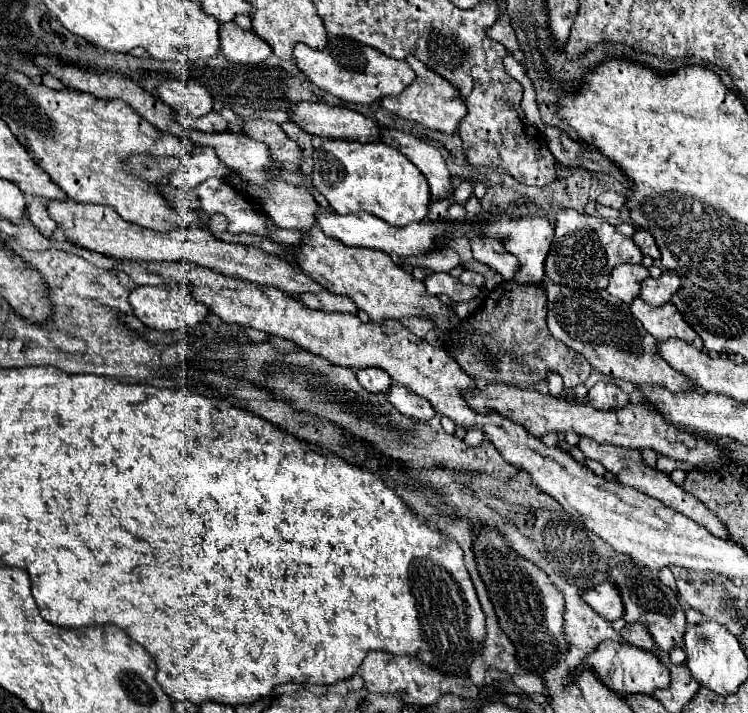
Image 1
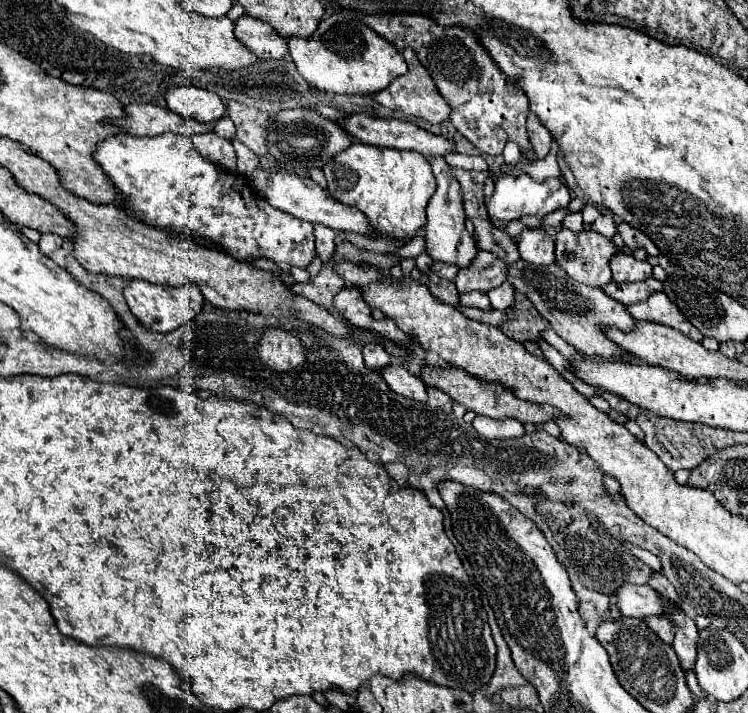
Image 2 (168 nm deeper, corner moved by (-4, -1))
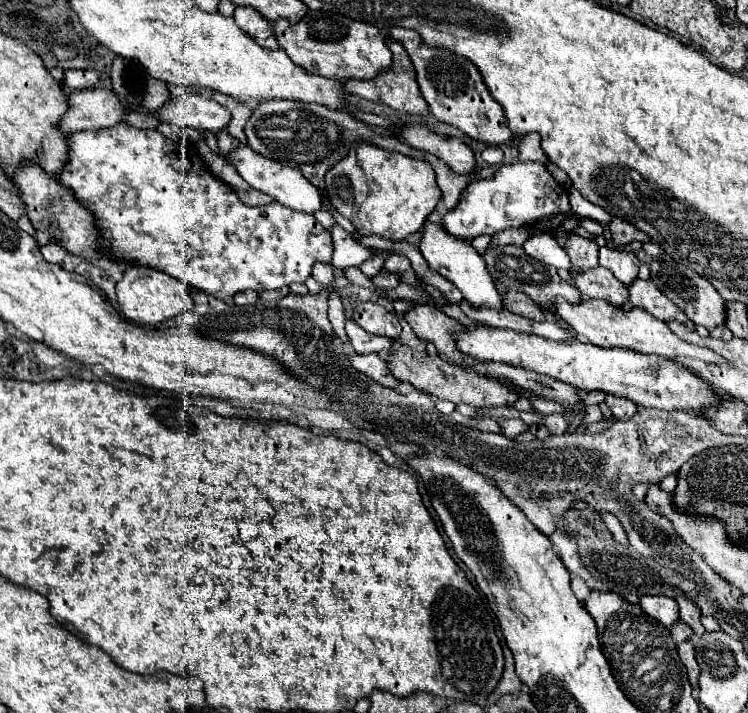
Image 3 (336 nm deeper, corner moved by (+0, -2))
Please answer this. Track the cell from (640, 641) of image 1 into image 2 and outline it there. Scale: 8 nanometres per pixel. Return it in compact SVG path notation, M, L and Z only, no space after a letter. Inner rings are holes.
M646 617L644 621L646 621L646 625L650 625L650 631L654 631L658 635L658 639L662 639L668 645L672 643L674 629L672 629L672 623L666 617Z

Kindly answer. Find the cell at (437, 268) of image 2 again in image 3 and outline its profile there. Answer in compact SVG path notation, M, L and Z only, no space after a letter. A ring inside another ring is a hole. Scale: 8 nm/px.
M382 270L382 272L378 272L378 274L372 278L372 284L374 284L376 288L380 288L380 290L390 290L390 288L398 286L400 280L398 280L398 274L388 272L388 270Z

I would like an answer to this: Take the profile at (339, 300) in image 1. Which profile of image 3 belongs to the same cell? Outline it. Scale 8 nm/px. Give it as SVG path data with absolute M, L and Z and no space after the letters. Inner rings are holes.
M358 302L352 318L370 334L382 334L392 340L400 336L400 318L376 302Z

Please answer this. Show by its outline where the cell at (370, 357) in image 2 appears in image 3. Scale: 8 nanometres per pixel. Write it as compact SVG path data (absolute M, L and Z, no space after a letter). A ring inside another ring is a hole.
M346 320L346 334L348 334L348 340L354 346L354 350L360 352L360 354L382 352L382 350L388 350L392 346L392 340L390 338L368 334L354 320Z

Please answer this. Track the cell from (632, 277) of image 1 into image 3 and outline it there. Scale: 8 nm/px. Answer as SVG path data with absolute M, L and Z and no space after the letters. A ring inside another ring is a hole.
M602 246L600 248L600 266L612 270L612 274L622 282L622 284L630 284L636 280L638 276L638 258L634 252L628 250L616 250L610 246Z

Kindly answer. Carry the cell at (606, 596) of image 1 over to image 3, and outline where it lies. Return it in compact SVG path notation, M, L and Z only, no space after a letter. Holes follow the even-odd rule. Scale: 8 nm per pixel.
M642 596L640 606L648 616L652 616L654 620L662 622L668 628L672 626L672 622L680 620L678 604L672 598L666 598L666 596Z

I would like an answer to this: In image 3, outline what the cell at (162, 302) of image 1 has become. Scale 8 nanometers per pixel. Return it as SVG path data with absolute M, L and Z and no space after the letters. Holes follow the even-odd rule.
M146 266L126 268L122 274L122 280L116 284L116 296L118 296L118 306L120 306L122 314L130 322L140 324L140 326L156 326L194 306L186 282L182 282L180 278L174 278L170 274L158 272L154 268L146 268Z

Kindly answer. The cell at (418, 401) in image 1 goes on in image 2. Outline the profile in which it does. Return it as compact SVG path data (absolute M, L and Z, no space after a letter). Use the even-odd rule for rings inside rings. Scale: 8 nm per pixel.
M388 365L380 373L382 373L382 379L390 385L390 389L394 389L394 393L404 395L404 397L408 397L412 401L420 401L420 403L428 401L424 383L418 377L410 375L410 371L406 367L402 367L402 365Z

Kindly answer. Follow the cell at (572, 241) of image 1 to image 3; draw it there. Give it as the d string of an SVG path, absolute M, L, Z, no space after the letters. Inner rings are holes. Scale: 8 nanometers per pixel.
M572 234L572 236L568 236L564 248L576 268L588 270L588 268L598 266L598 246L594 240L586 240L582 236Z

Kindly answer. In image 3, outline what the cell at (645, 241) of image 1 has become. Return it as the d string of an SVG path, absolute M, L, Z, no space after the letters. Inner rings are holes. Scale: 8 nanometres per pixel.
M612 218L612 222L608 224L608 228L612 232L612 242L616 246L626 246L626 244L636 242L636 240L638 242L648 242L650 240L646 232L638 230L636 226L632 226L630 222L626 222L622 218Z

